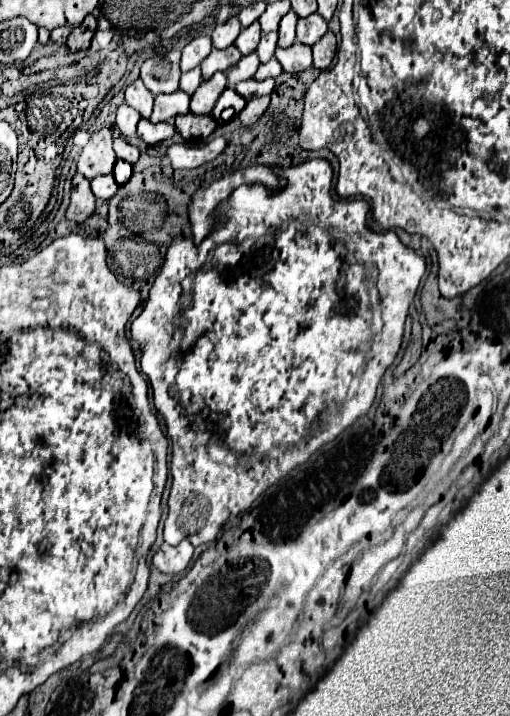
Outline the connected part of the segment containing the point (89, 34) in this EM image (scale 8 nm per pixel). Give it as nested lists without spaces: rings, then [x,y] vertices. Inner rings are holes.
[[[88,15],[80,27],[72,29],[72,33],[66,39],[66,47],[68,51],[82,51],[90,47],[90,41],[96,33],[96,19],[92,15]]]

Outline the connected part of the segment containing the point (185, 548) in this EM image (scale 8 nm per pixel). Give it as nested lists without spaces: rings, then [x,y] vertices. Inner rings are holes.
[[[188,539],[180,541],[174,547],[168,543],[162,543],[162,547],[152,555],[152,565],[162,573],[178,575],[188,567],[192,553],[194,553],[194,547],[192,543],[188,543]]]

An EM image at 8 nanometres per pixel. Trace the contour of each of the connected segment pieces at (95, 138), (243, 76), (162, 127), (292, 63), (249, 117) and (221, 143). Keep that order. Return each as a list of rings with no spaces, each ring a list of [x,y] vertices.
[[[110,129],[94,131],[90,135],[88,145],[78,155],[76,163],[78,163],[78,173],[84,175],[86,179],[92,179],[96,175],[112,173],[112,167],[116,163],[116,153],[112,149]]]
[[[248,53],[244,55],[234,67],[230,67],[226,71],[226,77],[228,77],[228,87],[234,87],[236,83],[240,81],[246,81],[246,79],[252,79],[256,69],[258,69],[260,61],[258,61],[258,55],[256,53]]]
[[[140,119],[138,123],[138,137],[148,143],[148,145],[156,145],[164,139],[170,139],[176,133],[172,121],[164,121],[164,123],[150,123],[148,119]]]
[[[294,43],[288,49],[276,49],[276,59],[286,73],[300,73],[312,67],[312,51],[302,43]]]
[[[268,95],[266,97],[260,97],[260,99],[250,99],[246,103],[246,107],[242,109],[242,113],[238,115],[240,121],[244,125],[254,125],[262,117],[262,113],[268,109],[268,103],[270,103],[270,97]]]
[[[224,137],[210,139],[202,145],[178,143],[166,149],[166,157],[170,159],[172,169],[196,169],[216,159],[224,151],[224,147],[226,147]]]

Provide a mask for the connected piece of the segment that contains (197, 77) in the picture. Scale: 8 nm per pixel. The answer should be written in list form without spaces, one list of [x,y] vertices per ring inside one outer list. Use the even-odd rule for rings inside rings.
[[[194,67],[192,71],[186,71],[186,73],[182,73],[182,77],[180,77],[180,89],[186,91],[188,95],[192,95],[192,93],[198,89],[200,83],[202,83],[200,67]]]

